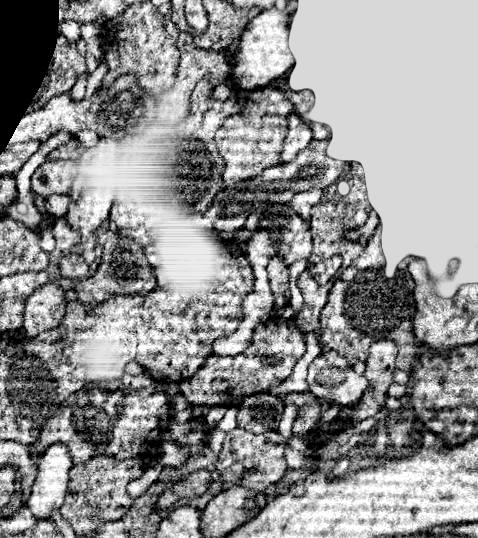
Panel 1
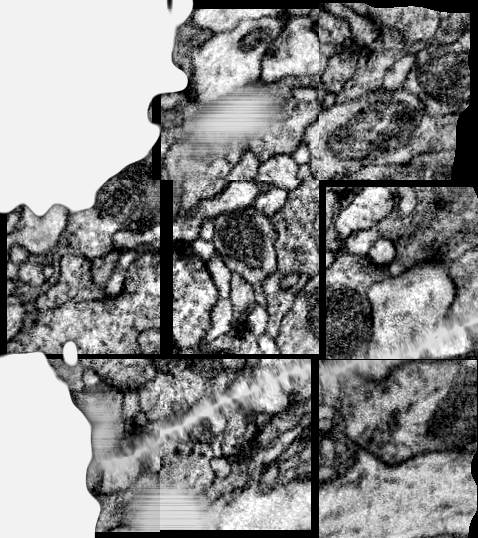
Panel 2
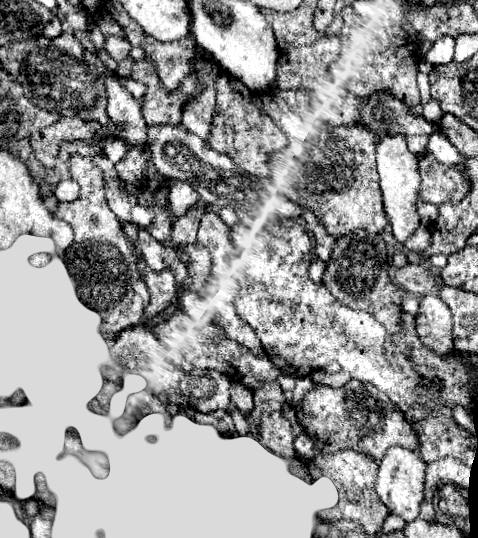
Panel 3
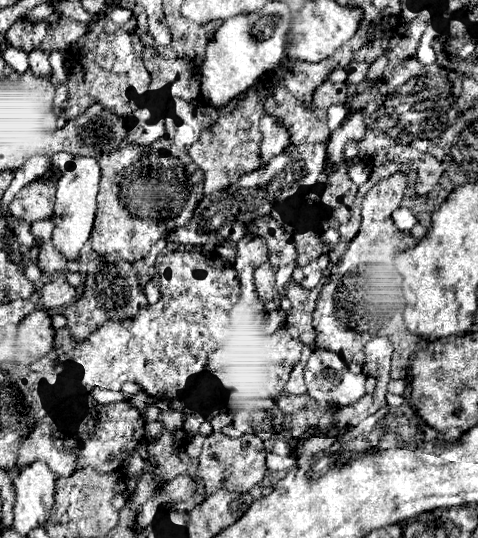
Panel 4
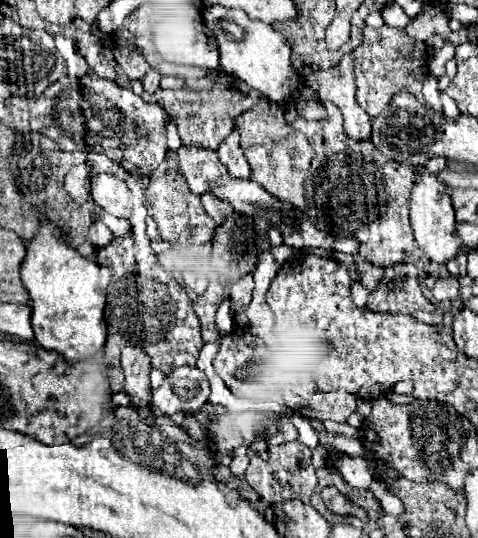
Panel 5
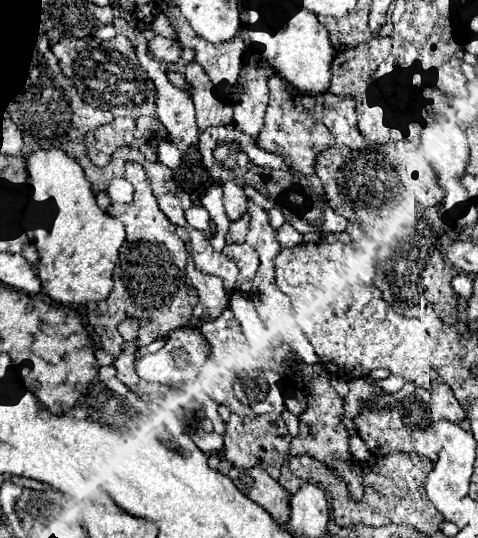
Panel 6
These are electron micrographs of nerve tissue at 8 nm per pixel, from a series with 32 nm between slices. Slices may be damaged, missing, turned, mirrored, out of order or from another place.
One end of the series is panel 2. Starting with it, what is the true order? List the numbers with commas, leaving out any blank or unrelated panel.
2, 5, 1, 4, 3, 6

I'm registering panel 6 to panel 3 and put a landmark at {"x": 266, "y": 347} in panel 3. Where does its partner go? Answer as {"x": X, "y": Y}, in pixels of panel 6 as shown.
{"x": 318, "y": 350}

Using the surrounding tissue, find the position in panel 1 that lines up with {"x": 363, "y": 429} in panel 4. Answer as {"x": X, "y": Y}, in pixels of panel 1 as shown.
{"x": 362, "y": 429}

